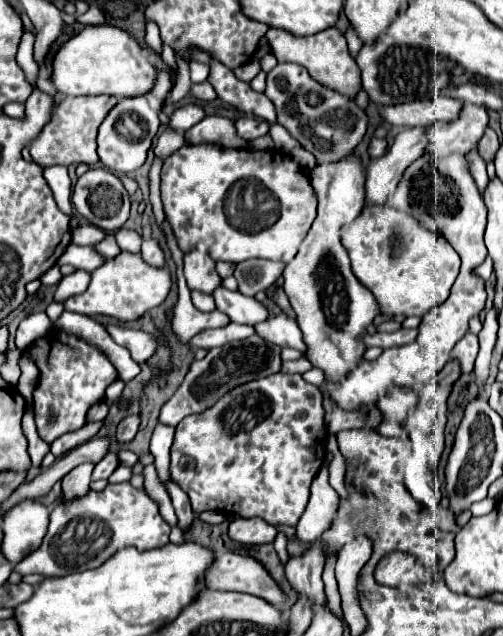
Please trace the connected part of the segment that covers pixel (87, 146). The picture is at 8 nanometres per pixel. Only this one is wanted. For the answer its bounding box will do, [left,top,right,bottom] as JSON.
[31,96,119,166]

